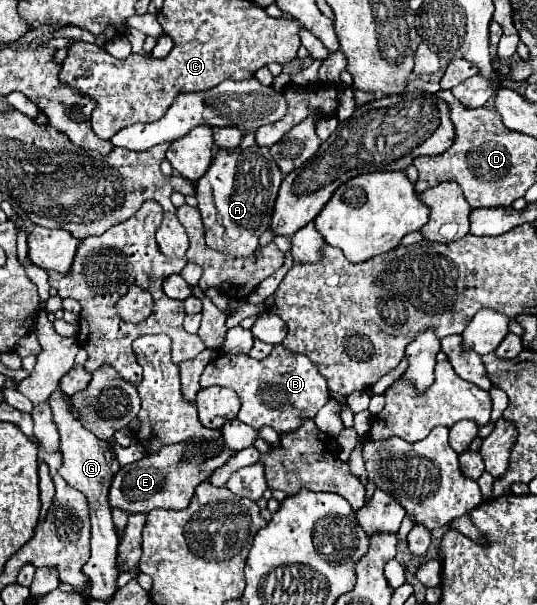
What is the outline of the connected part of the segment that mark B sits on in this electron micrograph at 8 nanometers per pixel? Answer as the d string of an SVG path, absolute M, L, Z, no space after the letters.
M275 346L265 360L255 360L247 354L221 354L201 374L201 388L225 386L237 392L241 400L239 420L259 430L269 424L277 432L295 430L303 418L313 418L319 408L329 400L329 388L325 378L321 378L317 366L307 356L293 354L283 346Z

